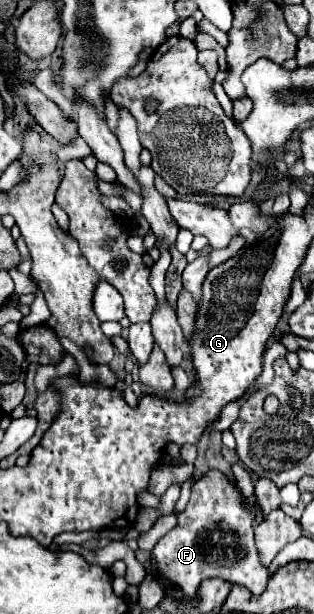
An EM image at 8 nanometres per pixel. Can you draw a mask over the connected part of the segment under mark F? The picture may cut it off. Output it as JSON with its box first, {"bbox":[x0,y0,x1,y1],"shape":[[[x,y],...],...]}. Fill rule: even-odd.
{"bbox":[153,471,269,595],"shape":[[[207,471],[193,483],[191,499],[177,515],[177,525],[153,547],[157,571],[167,581],[183,589],[185,595],[193,595],[199,583],[209,577],[221,577],[231,583],[245,585],[253,595],[261,595],[265,591],[269,577],[257,557],[253,541],[253,515],[241,505],[241,499],[243,495],[239,495],[239,489],[221,471]],[[227,533],[235,537],[229,545],[221,541],[221,535]]]}

